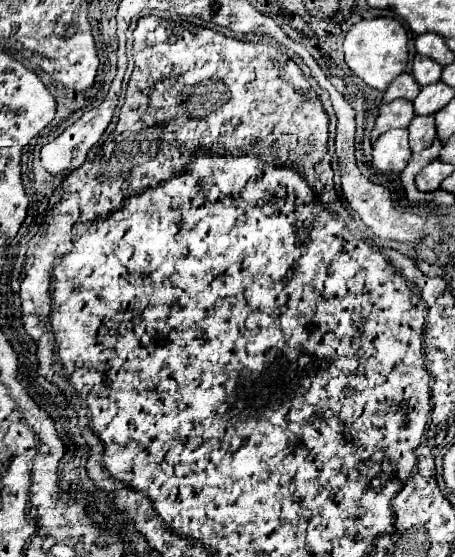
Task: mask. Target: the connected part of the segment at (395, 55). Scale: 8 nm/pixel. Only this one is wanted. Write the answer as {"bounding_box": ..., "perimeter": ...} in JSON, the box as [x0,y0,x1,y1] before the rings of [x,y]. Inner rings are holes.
{"bounding_box":[344,18,408,90],"perimeter":[[[372,18],[352,26],[344,40],[344,56],[348,68],[362,78],[370,88],[386,90],[388,84],[406,70],[408,64],[408,34],[394,18]]]}

